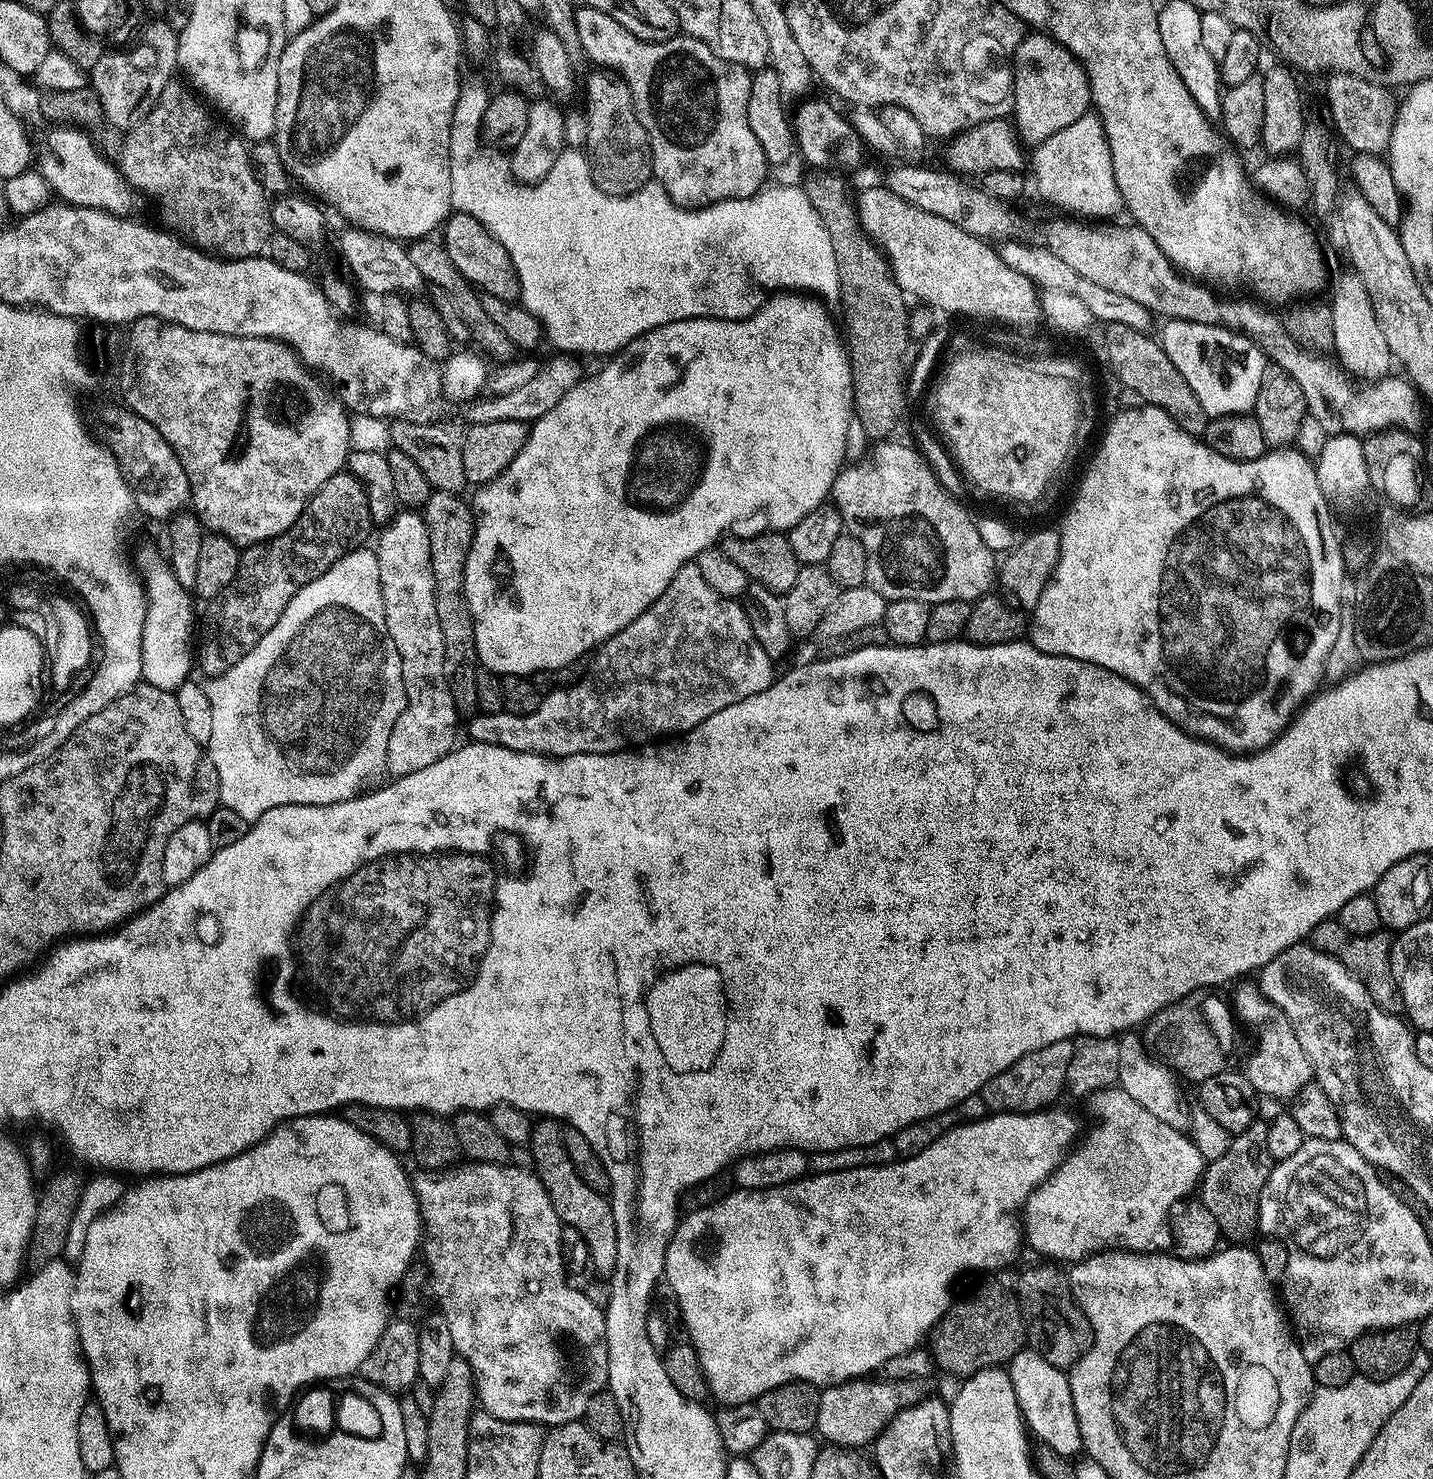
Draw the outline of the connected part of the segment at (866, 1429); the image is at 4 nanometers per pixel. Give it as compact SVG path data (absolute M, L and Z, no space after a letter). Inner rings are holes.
M857 1378L842 1384L825 1387L820 1394L818 1418L815 1431L825 1436L827 1443L841 1448L863 1449L871 1445L884 1427L892 1421L903 1408L917 1399L915 1383L898 1380L871 1384L871 1379Z

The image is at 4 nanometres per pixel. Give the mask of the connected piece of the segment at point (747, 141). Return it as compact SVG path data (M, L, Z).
M581 6L581 8L577 7L574 13L578 38L580 39L579 51L584 51L593 60L591 62L593 65L609 67L619 72L630 86L636 117L638 122L642 122L642 126L648 131L648 145L652 148L652 174L655 183L664 187L666 194L670 194L673 202L683 208L704 208L708 204L717 204L738 198L750 198L755 192L765 187L767 180L764 179L768 176L770 165L766 156L762 154L762 146L758 146L758 140L754 138L754 132L750 130L750 124L746 118L746 102L750 102L750 82L752 81L752 72L749 69L740 64L732 64L728 60L718 58L714 54L714 50L710 50L710 46L698 42L692 36L677 34L671 36L669 40L643 40L630 34L630 30L626 30L626 26L614 22L614 18L610 18L610 14L602 14L602 10Z

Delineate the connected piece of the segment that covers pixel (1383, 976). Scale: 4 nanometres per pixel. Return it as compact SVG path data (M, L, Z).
M1336 918L1318 922L1318 926L1314 926L1314 930L1307 938L1307 943L1312 947L1335 956L1342 962L1342 966L1346 966L1348 972L1359 978L1362 986L1366 986L1370 998L1374 998L1374 1002L1383 1012L1400 1014L1404 1011L1404 1003L1392 973L1392 942L1393 937L1384 930L1369 936L1351 936Z

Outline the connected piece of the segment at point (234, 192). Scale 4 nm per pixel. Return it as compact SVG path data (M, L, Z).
M187 83L167 84L150 114L146 114L142 122L127 129L125 136L128 137L125 140L123 137L118 148L118 167L129 185L161 196L184 219L185 226L200 241L224 251L221 253L232 258L260 256L265 251L268 237L273 231L270 204L264 189L260 187L252 172L249 145L231 127L225 126L219 119L216 121L215 118L217 119L201 103L197 93L190 90Z

